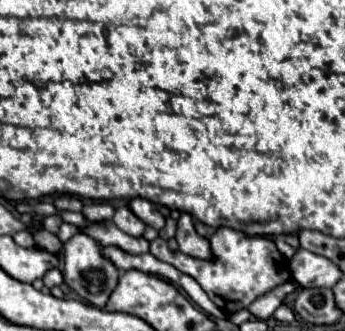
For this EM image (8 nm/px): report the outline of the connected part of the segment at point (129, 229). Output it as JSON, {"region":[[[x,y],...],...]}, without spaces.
{"region":[[[125,205],[125,207],[119,207],[113,215],[113,223],[127,235],[131,237],[141,237],[143,231],[145,231],[145,223]]]}

